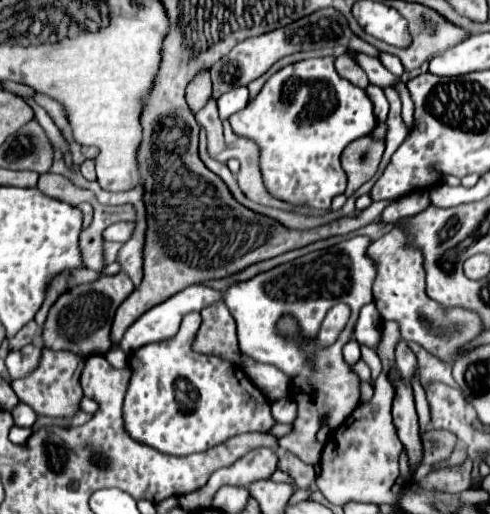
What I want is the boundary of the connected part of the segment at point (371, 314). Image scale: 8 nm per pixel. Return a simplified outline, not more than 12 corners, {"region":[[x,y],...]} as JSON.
{"region":[[375,303],[359,313],[353,337],[375,349],[379,343],[381,317]]}

